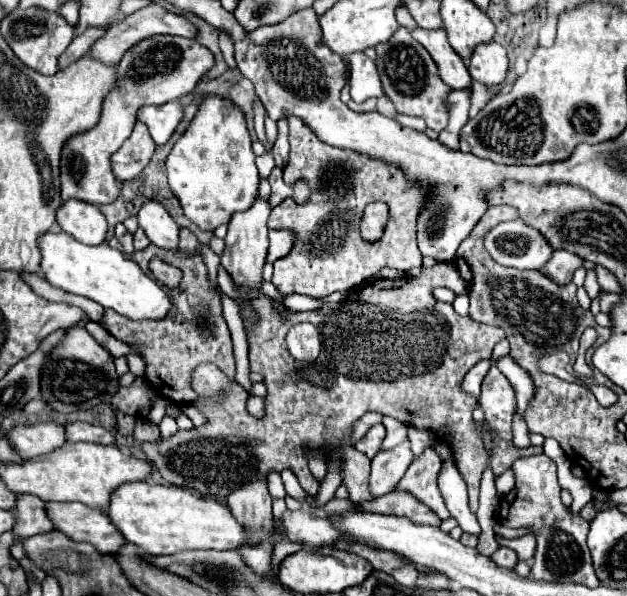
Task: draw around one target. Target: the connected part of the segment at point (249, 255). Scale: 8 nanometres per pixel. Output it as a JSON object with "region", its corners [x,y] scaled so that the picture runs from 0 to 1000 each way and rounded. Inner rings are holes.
{"region":[[[413,327],[407,331],[404,344],[394,354],[378,354],[372,357],[365,371],[365,388],[359,398],[359,424],[352,431],[352,445],[362,451],[362,458],[388,482],[397,485],[413,485],[416,475],[416,451],[423,445],[423,424],[429,414],[426,404],[426,367],[432,361],[432,341],[426,334],[416,334]]]}

